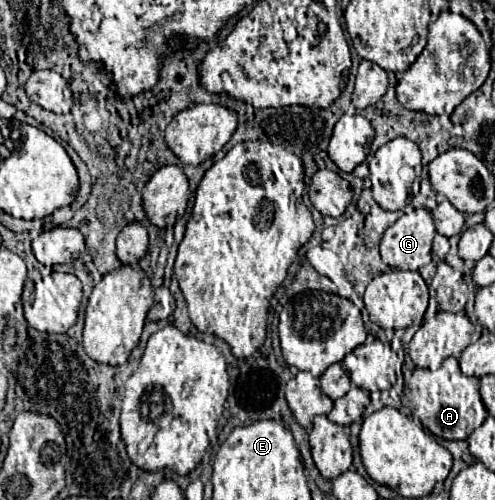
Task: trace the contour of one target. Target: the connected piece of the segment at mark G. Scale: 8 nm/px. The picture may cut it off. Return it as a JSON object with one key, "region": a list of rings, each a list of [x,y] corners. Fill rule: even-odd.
{"region":[[[427,209],[405,211],[381,239],[381,259],[395,269],[417,271],[431,263],[431,241],[437,235]]]}

